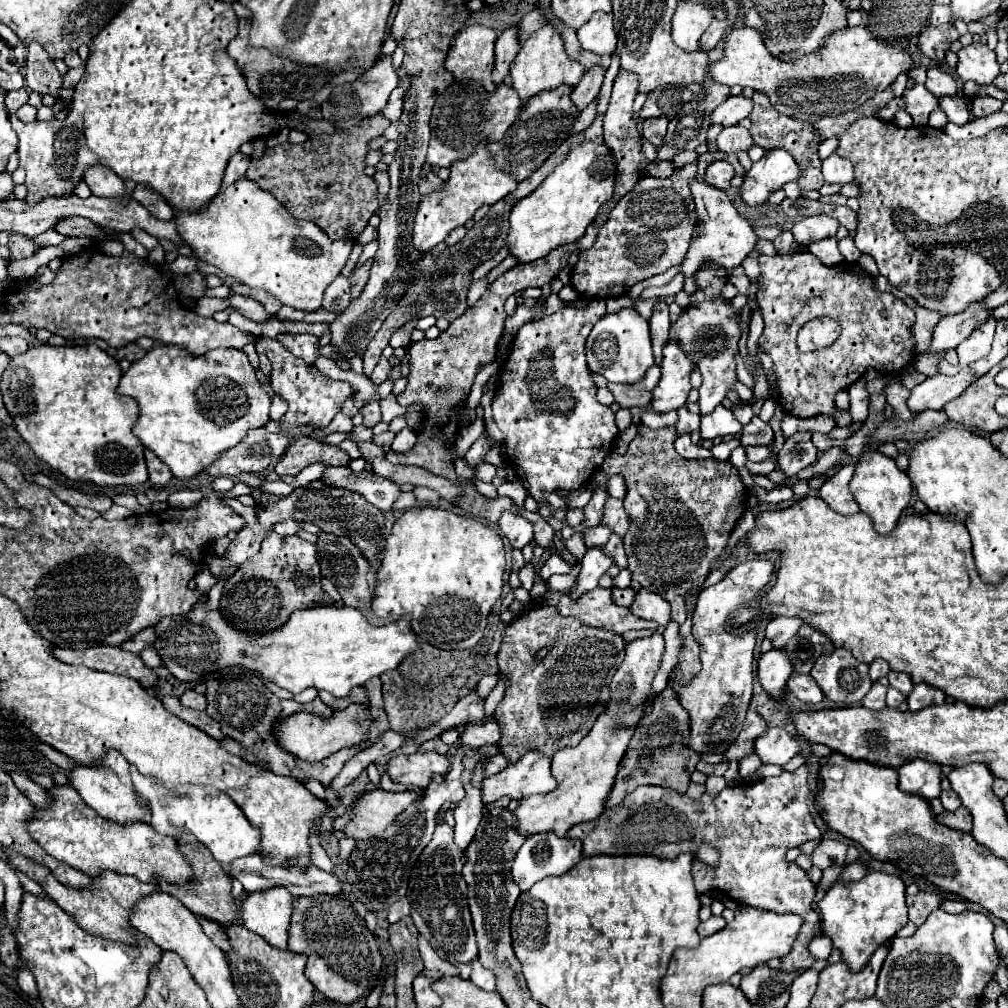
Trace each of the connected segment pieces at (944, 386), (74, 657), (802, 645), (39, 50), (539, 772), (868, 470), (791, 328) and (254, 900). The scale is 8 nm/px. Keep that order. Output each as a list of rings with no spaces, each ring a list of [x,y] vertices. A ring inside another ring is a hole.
[[[969,367],[961,369],[957,375],[935,375],[919,383],[907,401],[909,409],[921,413],[925,409],[943,409],[943,405],[955,397],[959,397],[977,377],[971,373]]]
[[[91,647],[85,651],[73,649],[53,649],[53,655],[69,665],[85,665],[95,671],[107,671],[131,677],[139,681],[145,689],[151,689],[157,683],[157,673],[147,667],[139,655],[125,651],[121,647]]]
[[[803,623],[797,631],[797,635],[787,643],[787,651],[791,655],[791,661],[795,665],[797,673],[809,673],[813,667],[813,661],[821,653],[831,653],[835,647],[831,639],[827,639],[825,633],[819,633],[819,629]]]
[[[39,43],[27,45],[25,81],[27,81],[27,87],[31,87],[33,91],[37,91],[41,95],[43,93],[57,95],[57,89],[61,87],[61,75],[57,71],[57,67]]]
[[[539,751],[525,753],[515,765],[507,765],[501,773],[483,781],[483,801],[493,803],[503,795],[517,799],[535,793],[549,793],[557,787],[549,771],[549,757]]]
[[[867,451],[859,457],[859,463],[855,465],[855,475],[851,479],[849,489],[855,497],[855,501],[859,503],[859,509],[873,519],[875,529],[879,529],[879,533],[891,533],[891,529],[895,529],[901,511],[909,507],[911,497],[913,497],[911,495],[913,485],[907,477],[907,473],[897,469],[895,461],[891,457],[881,455],[879,451]]]
[[[801,251],[793,255],[759,255],[759,267],[761,273],[757,277],[757,303],[765,321],[763,335],[759,337],[761,349],[773,359],[773,377],[777,387],[777,405],[783,409],[783,413],[793,417],[815,417],[809,413],[831,413],[835,417],[839,427],[847,427],[853,423],[849,411],[835,409],[835,395],[839,391],[845,391],[849,385],[853,385],[869,367],[885,371],[885,375],[891,375],[905,367],[913,355],[915,355],[915,341],[911,337],[911,325],[915,323],[915,313],[897,297],[891,293],[881,293],[875,289],[873,277],[869,273],[863,273],[863,269],[857,263],[841,261],[833,267],[823,265],[813,253]],[[887,309],[887,315],[881,315],[881,311]],[[819,317],[829,317],[841,325],[839,339],[823,349],[801,353],[797,347],[797,333],[799,329]]]
[[[273,887],[263,893],[251,893],[241,905],[243,925],[261,935],[273,947],[285,951],[289,937],[289,921],[293,895],[285,887]]]

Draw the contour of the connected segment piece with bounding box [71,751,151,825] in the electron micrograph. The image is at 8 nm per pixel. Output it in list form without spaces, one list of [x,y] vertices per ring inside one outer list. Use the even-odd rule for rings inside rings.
[[[117,751],[107,753],[107,757],[103,759],[101,769],[87,767],[87,765],[77,765],[71,771],[71,785],[83,797],[83,801],[107,821],[115,821],[119,825],[135,823],[135,821],[143,821],[143,823],[149,821],[151,809],[147,805],[147,799],[139,797],[135,785],[131,785],[129,763]]]

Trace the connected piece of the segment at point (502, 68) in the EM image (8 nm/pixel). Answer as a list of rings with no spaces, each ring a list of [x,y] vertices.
[[[519,25],[507,27],[499,37],[495,45],[495,69],[493,69],[493,81],[499,85],[503,83],[505,75],[509,73],[509,67],[519,53],[521,43],[519,43]]]

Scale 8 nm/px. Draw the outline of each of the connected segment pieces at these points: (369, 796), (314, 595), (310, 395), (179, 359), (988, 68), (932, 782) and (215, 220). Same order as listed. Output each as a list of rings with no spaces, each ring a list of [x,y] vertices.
[[[383,789],[375,791],[365,791],[359,801],[353,819],[345,825],[343,833],[353,839],[367,839],[367,837],[377,837],[407,809],[417,801],[415,791],[405,791],[405,793],[389,793]]]
[[[269,533],[263,539],[261,551],[239,565],[239,569],[225,579],[219,611],[237,631],[247,635],[263,635],[285,625],[293,611],[313,607],[313,603],[321,597],[321,569],[315,557],[315,545],[297,535],[281,537],[277,533]]]
[[[257,339],[255,349],[259,355],[267,355],[273,371],[271,371],[271,387],[275,393],[279,393],[287,403],[289,409],[281,417],[283,427],[299,427],[299,425],[315,425],[315,427],[327,427],[331,419],[341,411],[341,403],[353,395],[351,385],[345,381],[333,381],[325,375],[321,375],[313,365],[307,365],[303,359],[291,355],[277,339]]]
[[[157,345],[123,373],[119,395],[139,401],[141,413],[133,427],[135,437],[151,449],[177,479],[193,479],[219,453],[239,445],[249,429],[269,421],[271,397],[255,377],[247,355],[239,349],[215,349],[191,357],[175,345]]]
[[[971,43],[957,53],[957,75],[963,81],[975,81],[979,85],[991,85],[991,81],[999,75],[999,61],[995,51],[991,51],[985,43]]]
[[[913,759],[901,767],[901,791],[913,793],[925,799],[939,797],[941,793],[941,767],[937,763],[927,763]]]
[[[247,177],[219,191],[203,211],[179,211],[177,231],[201,261],[301,311],[321,307],[325,289],[341,273],[353,249],[353,239],[331,241],[315,223],[295,219],[271,193],[261,191]]]

